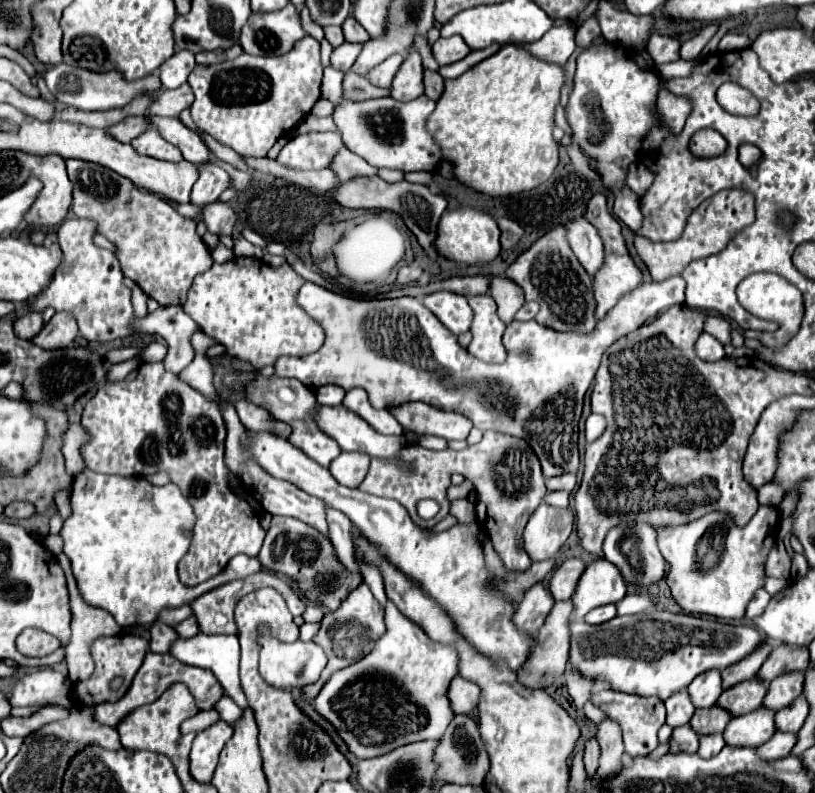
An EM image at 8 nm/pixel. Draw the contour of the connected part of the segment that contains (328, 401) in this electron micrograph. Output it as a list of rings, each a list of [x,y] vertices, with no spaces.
[[[324,385],[324,387],[320,387],[316,391],[316,399],[318,399],[320,405],[332,405],[332,407],[336,407],[336,405],[342,403],[344,393],[346,391],[340,389],[340,387],[336,387],[336,385]]]

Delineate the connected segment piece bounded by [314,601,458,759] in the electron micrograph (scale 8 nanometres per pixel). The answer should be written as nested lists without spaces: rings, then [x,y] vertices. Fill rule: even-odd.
[[[392,601],[386,605],[386,627],[372,653],[334,673],[314,699],[318,715],[334,725],[348,751],[358,759],[372,759],[408,743],[438,739],[454,717],[446,689],[458,673],[456,649],[430,641]]]

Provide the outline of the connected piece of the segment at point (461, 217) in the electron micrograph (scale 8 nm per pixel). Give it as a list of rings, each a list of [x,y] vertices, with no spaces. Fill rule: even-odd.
[[[470,207],[446,211],[438,223],[438,235],[434,247],[440,255],[444,255],[448,261],[454,263],[464,263],[464,265],[488,263],[496,259],[500,253],[500,229],[490,215],[474,211]]]

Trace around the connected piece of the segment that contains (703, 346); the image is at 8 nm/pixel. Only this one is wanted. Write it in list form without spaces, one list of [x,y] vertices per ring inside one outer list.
[[[702,333],[702,335],[698,337],[694,349],[696,349],[696,355],[698,355],[702,361],[718,361],[718,359],[722,359],[722,357],[726,355],[722,343],[720,343],[716,337],[708,335],[708,333]]]

